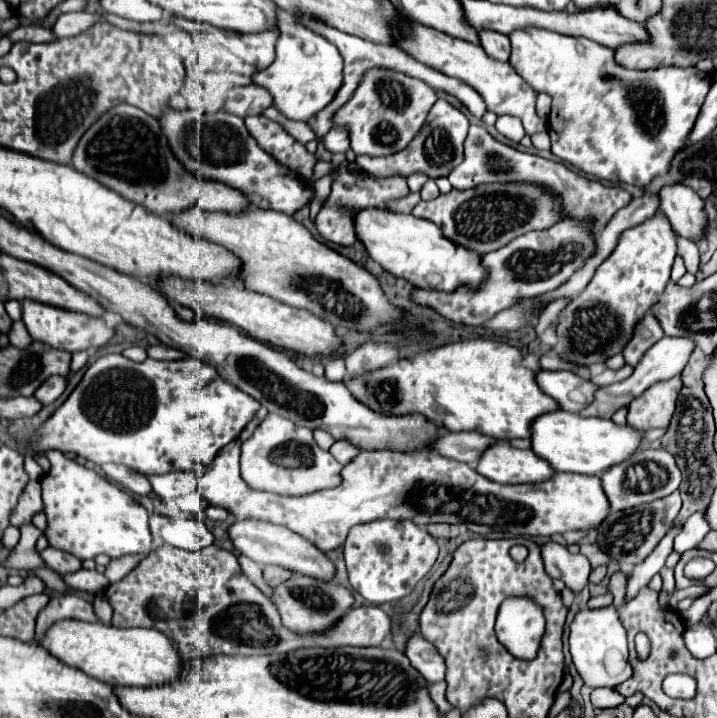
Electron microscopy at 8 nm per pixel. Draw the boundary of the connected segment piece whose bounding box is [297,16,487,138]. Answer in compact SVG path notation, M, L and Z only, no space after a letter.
M297 16L297 18L299 18L299 22L301 22L303 26L309 26L311 30L315 30L315 32L317 32L319 36L323 36L325 40L331 40L331 44L337 46L339 54L341 54L343 60L345 60L343 84L341 84L341 88L339 88L339 94L335 94L335 100L331 100L331 104L327 104L327 108L323 108L323 112L317 112L317 114L315 114L315 120L307 120L307 124L311 126L311 130L315 132L317 138L321 138L323 134L327 134L327 132L331 130L331 116L333 116L335 110L337 110L339 106L343 106L343 104L349 100L349 96L355 92L355 88L359 86L361 74L363 74L365 70L373 68L373 66L383 66L383 68L391 68L391 70L403 72L403 74L407 74L407 76L413 76L413 78L419 78L419 80L423 80L423 82L427 82L427 84L429 84L431 88L435 88L435 90L443 90L443 92L455 96L457 100L463 102L463 106L467 106L467 110L469 110L475 118L481 118L481 116L485 114L485 110L487 110L483 98L479 96L479 92L475 92L469 84L465 84L463 80L451 78L451 76L447 76L447 74L443 74L443 72L439 72L439 70L435 70L435 68L431 68L431 66L427 66L427 64L423 64L423 62L419 62L419 60L415 60L409 52L403 52L403 48L399 48L399 46L385 46L385 44L373 44L373 42L361 40L361 38L357 38L357 36L351 36L351 34L345 34L345 32L339 32L339 30L335 30L335 28L331 28L331 26L321 24L319 18L311 18L311 16Z

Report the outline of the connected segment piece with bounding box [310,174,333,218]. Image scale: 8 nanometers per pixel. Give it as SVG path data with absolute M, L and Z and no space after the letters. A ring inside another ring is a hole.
M328 174L313 183L314 198L310 204L311 218L315 218L317 216L324 200L330 194L332 179L332 176Z

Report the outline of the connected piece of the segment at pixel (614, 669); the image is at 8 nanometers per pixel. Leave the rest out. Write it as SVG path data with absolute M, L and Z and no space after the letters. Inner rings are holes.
M615 606L599 608L599 610L589 610L589 608L581 610L571 624L569 642L571 642L573 664L587 686L591 686L591 688L599 688L599 686L615 688L631 676L633 668L629 662L625 628L619 622Z

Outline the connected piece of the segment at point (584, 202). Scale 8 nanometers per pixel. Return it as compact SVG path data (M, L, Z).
M477 124L469 126L469 134L463 146L465 146L463 164L459 164L459 168L455 168L451 176L447 176L453 188L469 188L485 182L523 182L523 180L543 182L561 196L569 218L573 216L591 218L595 222L593 226L595 234L601 232L605 224L611 220L611 216L631 200L631 194L621 186L603 186L599 180L591 180L591 178L587 180L585 176L579 176L577 172L567 168L563 162L547 160L537 154L529 154L529 152L515 150L511 146L505 146L497 142L483 126L477 126Z

